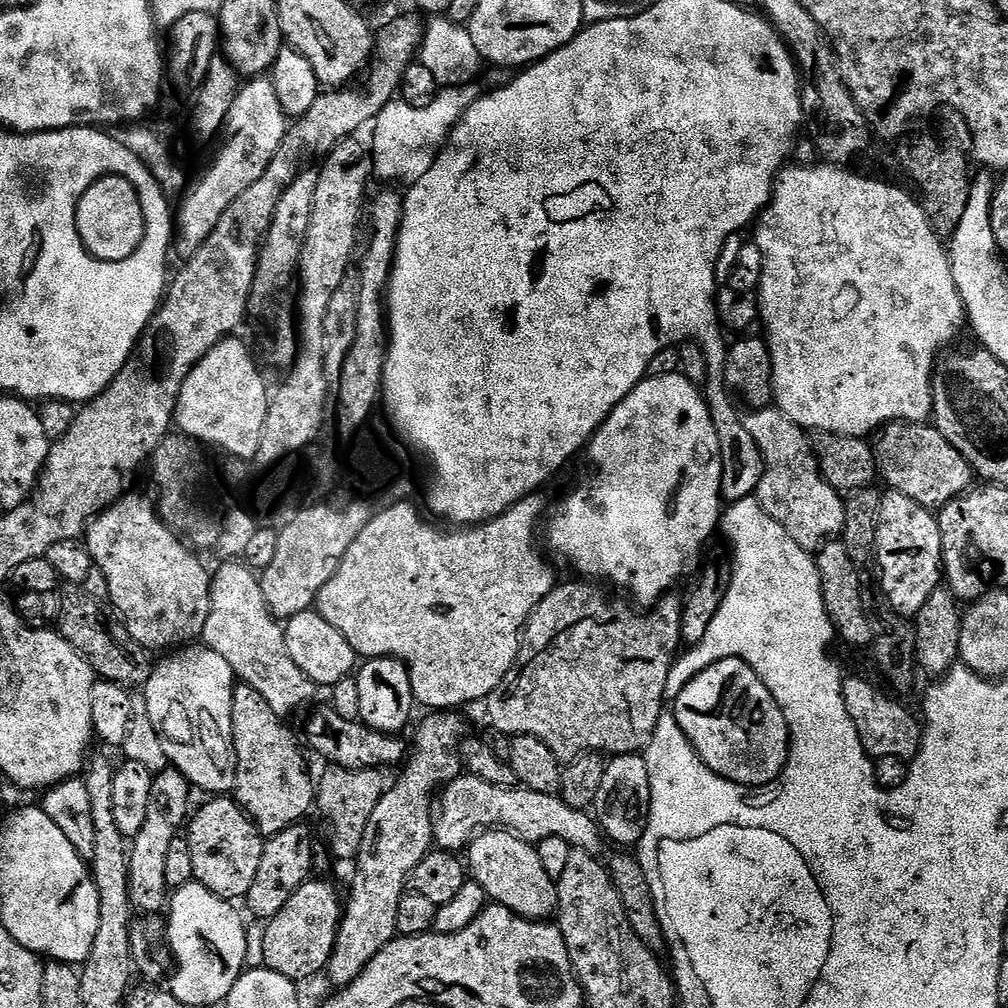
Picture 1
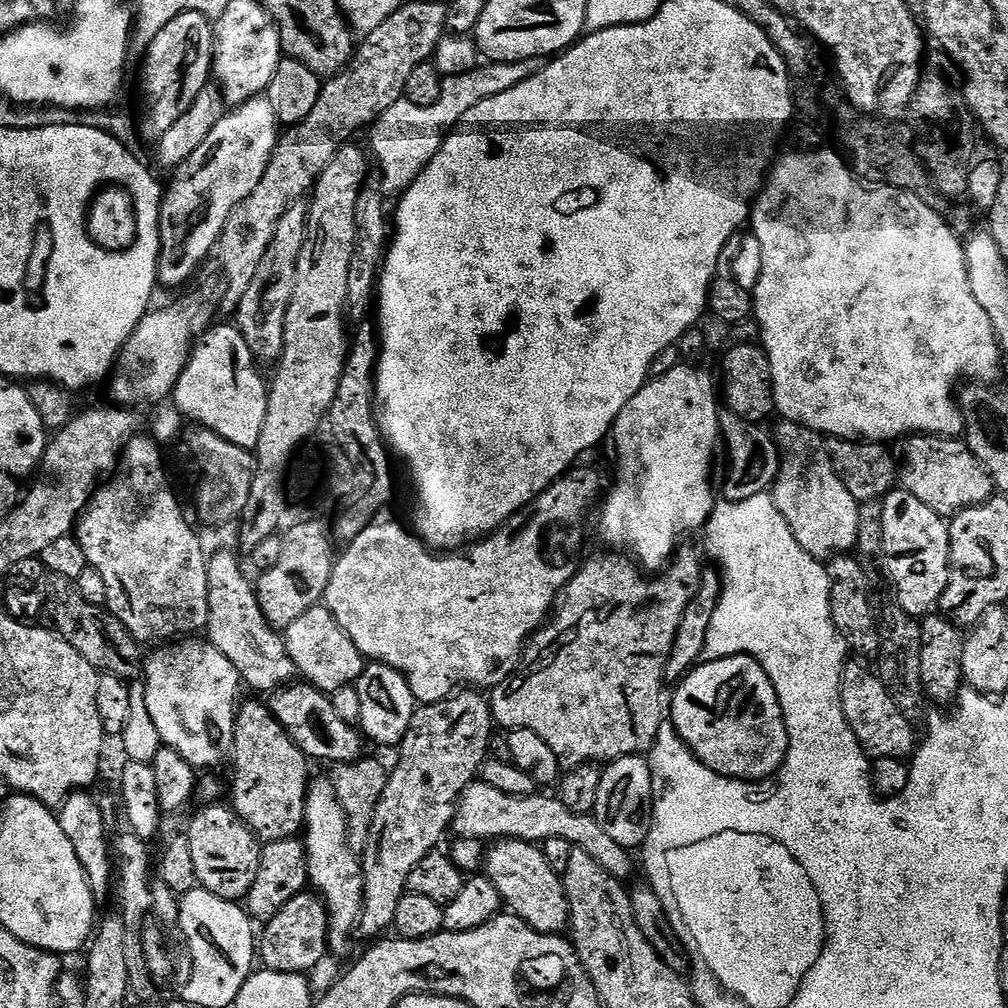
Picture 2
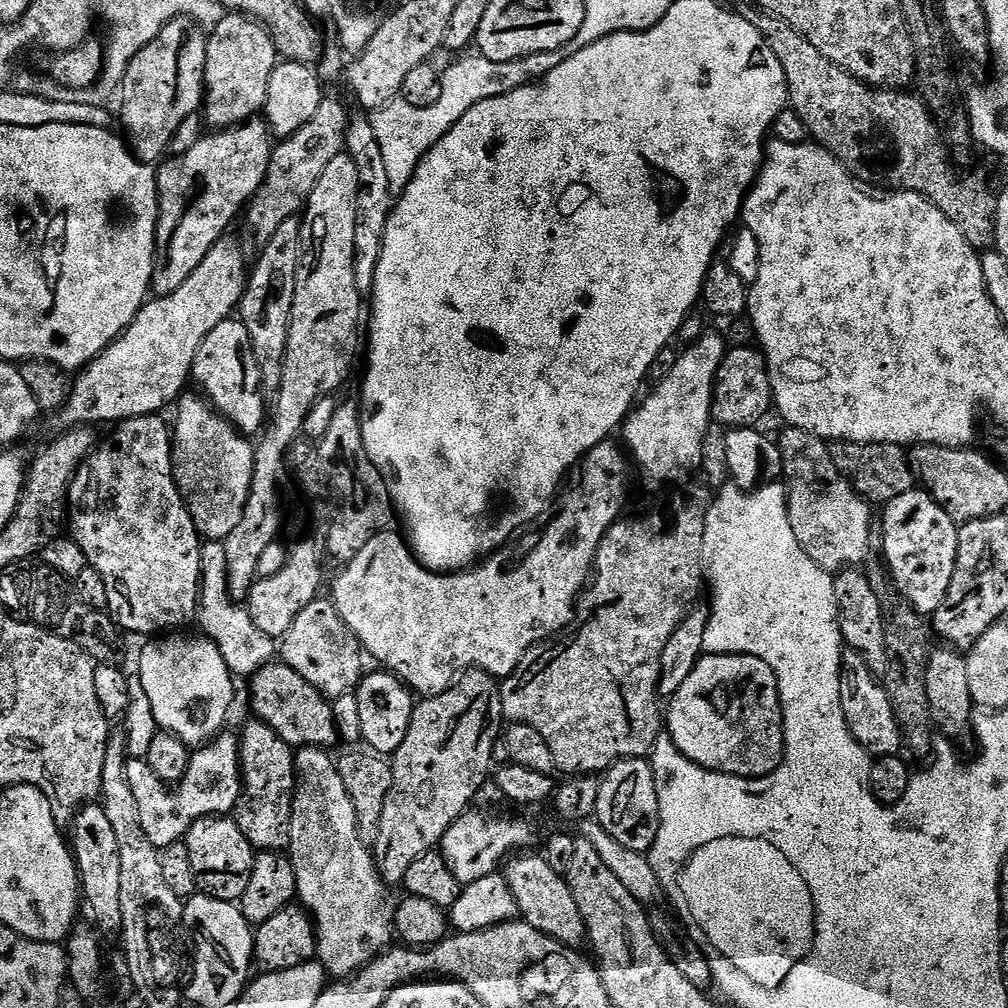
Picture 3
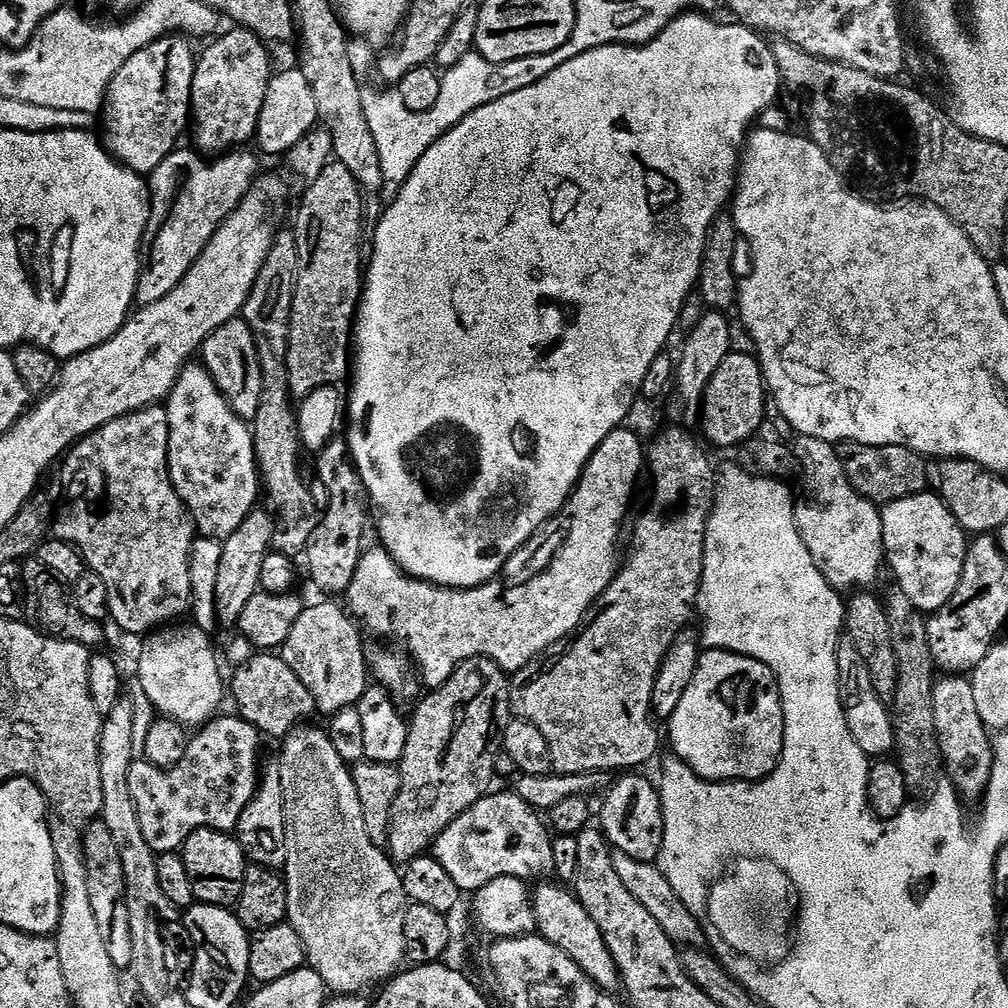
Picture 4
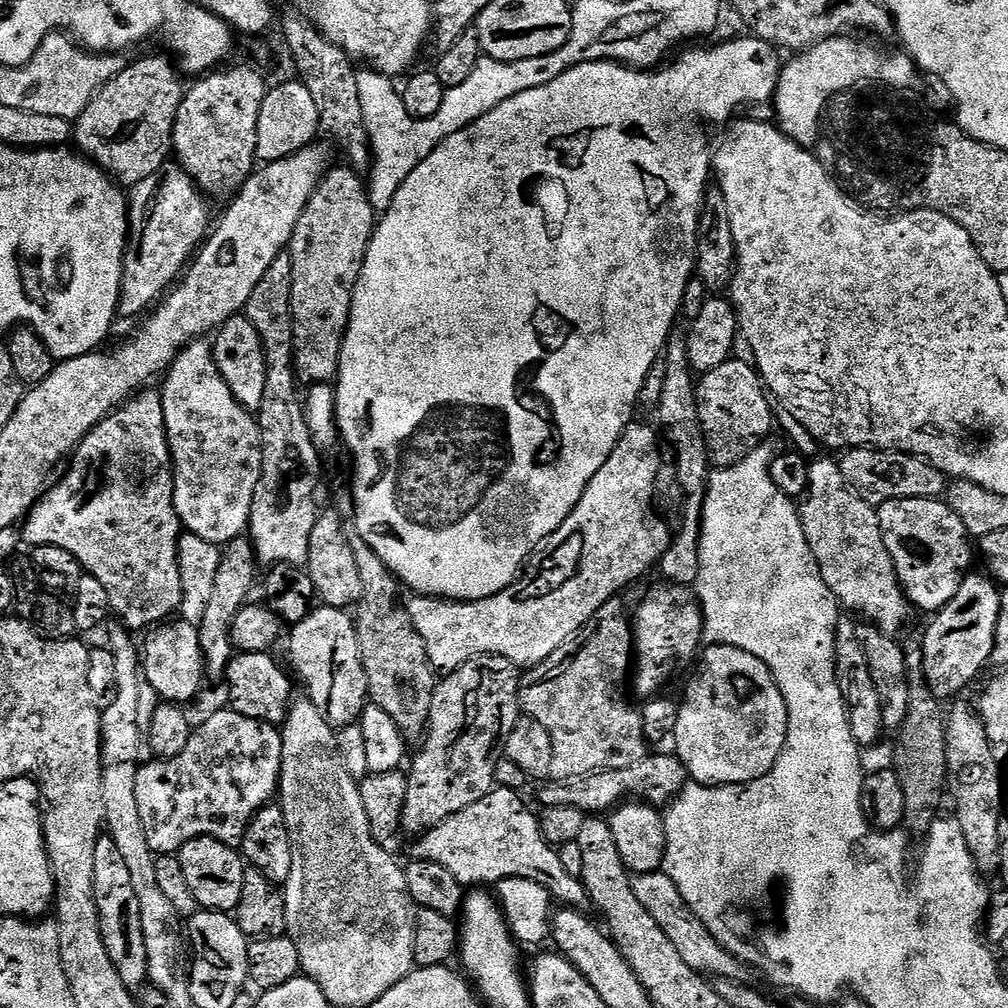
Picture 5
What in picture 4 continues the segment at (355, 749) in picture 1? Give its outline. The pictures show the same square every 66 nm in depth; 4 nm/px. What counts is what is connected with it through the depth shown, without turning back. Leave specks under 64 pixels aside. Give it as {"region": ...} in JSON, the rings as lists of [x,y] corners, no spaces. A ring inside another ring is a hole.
{"region":[[[254,654],[249,660],[235,669],[236,672],[230,676],[230,692],[236,695],[236,704],[240,719],[253,724],[265,737],[280,736],[279,738],[287,738],[297,731],[301,722],[308,722],[312,715],[317,715],[318,709],[316,702],[310,690],[306,690],[306,686],[302,686],[302,682],[298,678],[298,674],[294,674],[294,670],[285,662],[283,655],[280,654]]]}

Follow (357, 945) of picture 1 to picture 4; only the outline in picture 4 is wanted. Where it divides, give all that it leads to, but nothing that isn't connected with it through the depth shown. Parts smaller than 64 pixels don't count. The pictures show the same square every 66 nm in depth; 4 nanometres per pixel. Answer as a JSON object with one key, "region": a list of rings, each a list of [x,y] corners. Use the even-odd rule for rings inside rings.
{"region":[[[475,656],[459,664],[455,674],[428,695],[415,705],[416,713],[410,716],[406,750],[398,765],[402,786],[392,807],[386,851],[400,866],[425,855],[456,818],[489,794],[496,776],[496,759],[502,756],[504,732],[514,719],[509,673],[485,656]]]}

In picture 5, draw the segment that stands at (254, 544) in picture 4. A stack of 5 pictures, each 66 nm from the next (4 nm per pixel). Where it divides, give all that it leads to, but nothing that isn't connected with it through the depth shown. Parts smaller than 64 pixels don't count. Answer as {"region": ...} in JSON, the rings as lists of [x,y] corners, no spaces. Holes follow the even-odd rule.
{"region":[[[247,535],[239,536],[238,539],[223,545],[217,577],[214,578],[213,593],[210,594],[209,605],[206,606],[206,612],[198,625],[205,675],[209,681],[221,683],[225,679],[234,655],[231,630],[238,613],[249,601],[248,596],[256,578],[256,568],[258,569],[256,547]]]}

